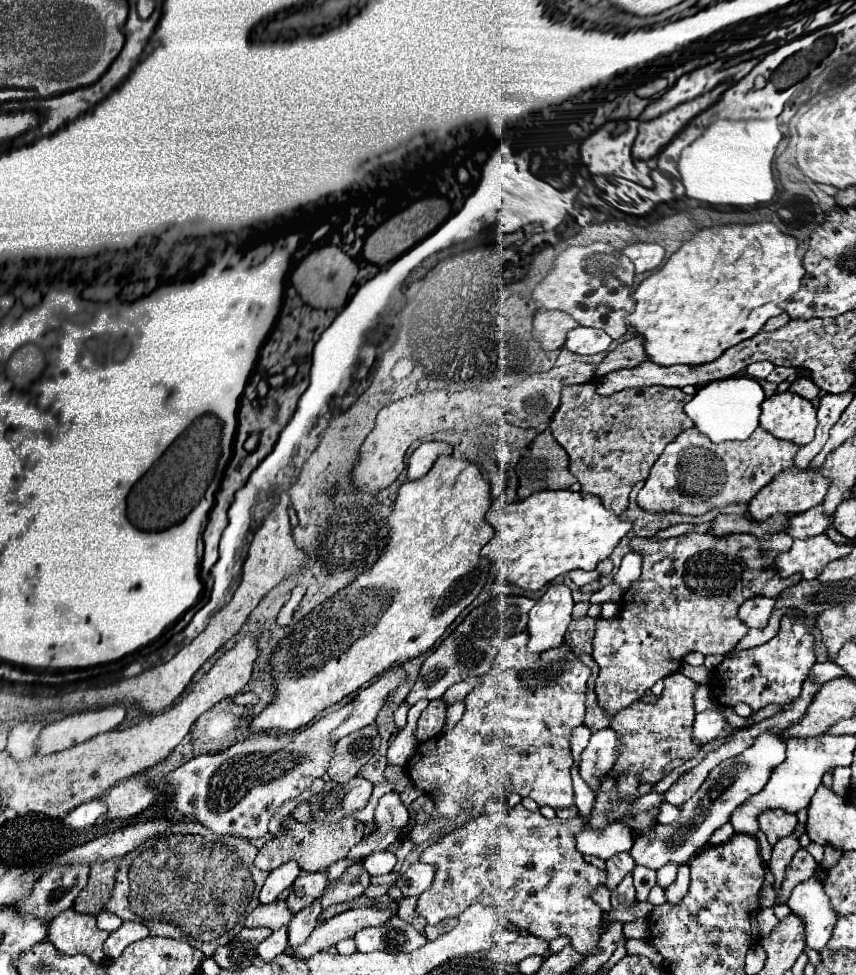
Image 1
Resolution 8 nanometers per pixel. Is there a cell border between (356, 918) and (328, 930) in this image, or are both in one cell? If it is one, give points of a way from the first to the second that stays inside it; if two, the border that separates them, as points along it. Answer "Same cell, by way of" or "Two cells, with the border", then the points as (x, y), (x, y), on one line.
Same cell, by way of (342, 924)

